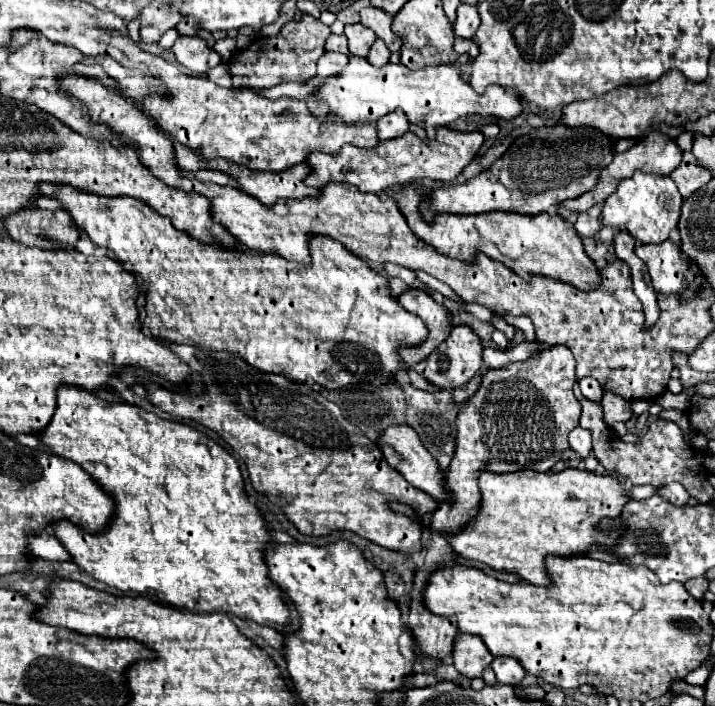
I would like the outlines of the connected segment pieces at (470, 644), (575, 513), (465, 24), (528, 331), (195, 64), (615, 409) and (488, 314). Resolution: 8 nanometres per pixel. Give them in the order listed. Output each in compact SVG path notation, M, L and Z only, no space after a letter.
M460 634L454 642L454 666L468 680L480 678L482 672L490 666L494 656L486 650L486 644L472 634Z
M580 468L544 474L534 470L510 474L482 472L478 486L480 506L476 516L458 532L442 536L458 556L482 562L494 570L516 572L536 586L550 584L544 568L546 554L584 554L596 546L616 544L618 530L598 530L598 522L602 518L618 518L622 506L630 500L616 478Z
M462 2L458 6L458 18L456 18L456 24L454 24L454 32L462 38L472 38L478 26L480 26L478 8L474 4Z
M504 316L504 320L516 328L520 328L524 332L527 342L534 342L536 340L536 330L534 324L530 322L528 316Z
M178 36L172 50L176 54L176 60L182 66L186 66L190 72L196 72L196 74L208 72L210 46L200 36Z
M604 390L602 394L602 408L604 408L606 426L612 426L614 422L626 422L632 418L630 402L626 402L618 394L610 394L610 390Z
M460 302L460 306L466 310L466 312L470 312L474 318L478 318L478 320L490 320L492 318L492 310L490 308L484 308L484 306L480 306L480 304L468 304L468 302Z

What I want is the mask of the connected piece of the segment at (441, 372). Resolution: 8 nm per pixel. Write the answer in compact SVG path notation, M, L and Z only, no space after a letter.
M454 326L450 338L446 338L424 362L424 378L430 384L444 390L458 388L482 368L480 338L468 326Z

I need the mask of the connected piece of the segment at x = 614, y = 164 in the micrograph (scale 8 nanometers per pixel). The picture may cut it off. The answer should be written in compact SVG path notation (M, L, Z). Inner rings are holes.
M650 132L650 134L644 136L636 146L628 148L628 150L622 152L622 154L616 154L614 160L610 162L610 166L606 166L606 170L600 172L600 178L598 178L598 182L596 182L596 186L594 186L592 190L588 190L586 194L582 194L582 196L578 196L578 198L564 200L564 202L560 204L560 208L584 212L584 210L588 210L590 206L594 206L594 204L598 204L598 202L604 202L604 200L616 190L618 182L620 182L622 178L632 176L634 170L642 170L642 172L646 172L646 174L670 174L670 172L680 164L680 160L682 160L682 152L680 152L680 148L674 144L672 138L668 138L668 136L660 134L660 132Z

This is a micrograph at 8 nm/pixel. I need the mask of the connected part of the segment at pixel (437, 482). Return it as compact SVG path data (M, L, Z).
M396 424L396 426L388 426L378 440L378 446L386 458L386 462L398 470L412 486L424 490L426 494L430 494L434 500L446 500L448 492L444 488L444 476L440 474L440 468L436 464L436 460L430 456L430 452L422 446L418 434L414 432L414 428L406 426L406 424Z

